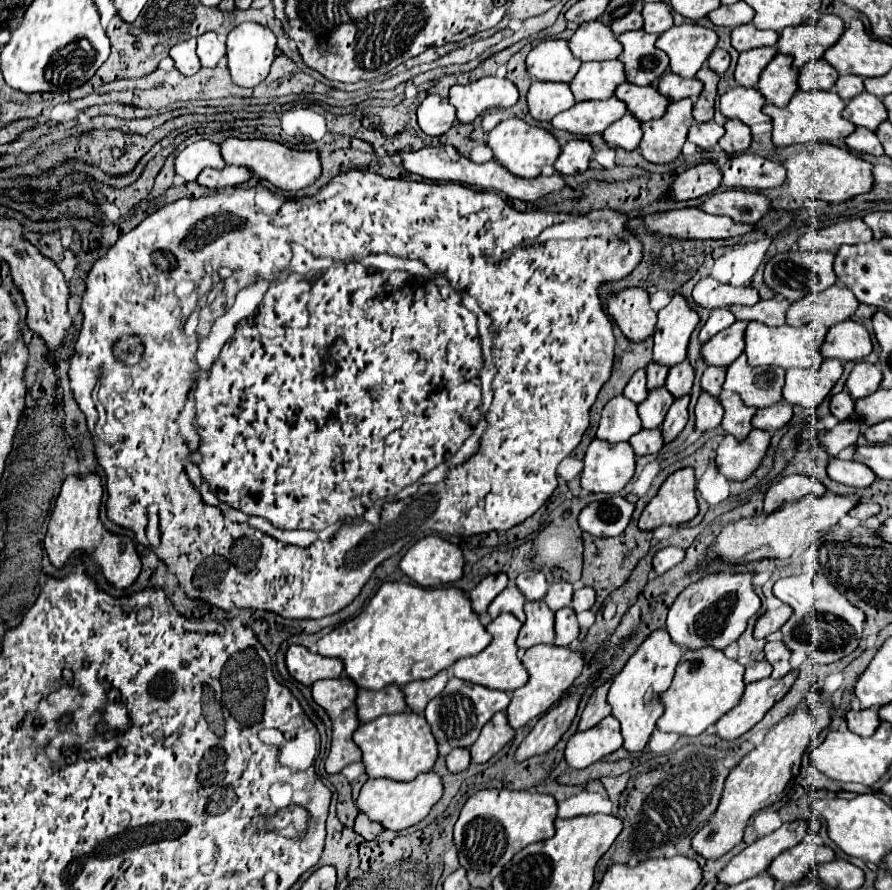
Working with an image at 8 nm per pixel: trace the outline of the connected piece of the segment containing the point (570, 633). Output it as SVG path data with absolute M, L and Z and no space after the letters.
M564 607L560 611L556 611L556 645L570 645L576 637L578 637L580 629L578 629L578 621L576 615L570 607Z

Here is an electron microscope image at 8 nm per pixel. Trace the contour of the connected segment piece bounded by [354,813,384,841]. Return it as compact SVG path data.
M358 813L356 823L354 823L354 831L370 841L370 839L376 839L376 835L384 831L384 827L380 823L376 823L376 821L370 821L364 813Z

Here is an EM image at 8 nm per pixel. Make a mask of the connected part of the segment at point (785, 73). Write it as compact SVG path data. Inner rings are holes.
M778 53L770 61L770 65L762 71L758 91L764 93L768 103L778 107L784 107L792 99L792 95L798 91L798 71L792 65L792 55Z

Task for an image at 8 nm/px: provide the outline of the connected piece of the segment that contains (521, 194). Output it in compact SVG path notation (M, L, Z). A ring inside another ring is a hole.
M438 145L438 147L426 147L418 151L398 151L396 157L400 157L400 163L406 171L416 173L424 179L430 181L446 181L446 183L462 183L468 187L478 187L478 189L496 189L498 193L504 193L506 197L512 199L524 199L524 201L536 201L550 191L556 191L564 187L564 181L560 175L538 175L532 179L522 179L510 171L506 171L498 161L488 161L488 163L474 163L468 157L464 157L456 147L452 145Z

